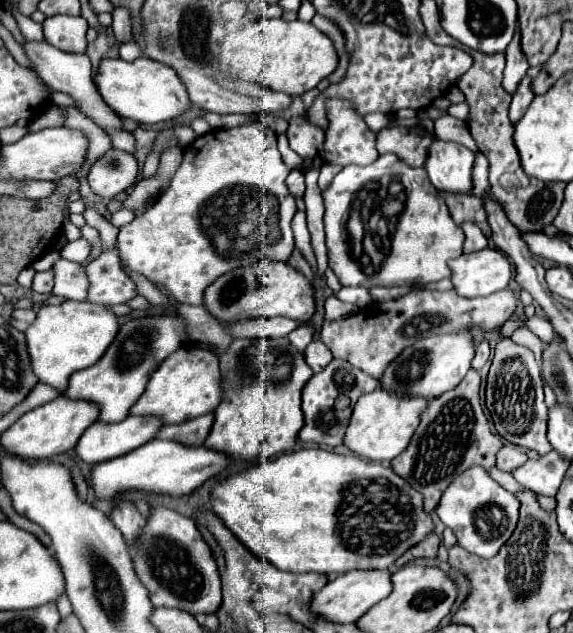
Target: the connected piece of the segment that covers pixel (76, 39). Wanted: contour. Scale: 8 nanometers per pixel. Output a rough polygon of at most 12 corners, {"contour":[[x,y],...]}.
{"contour":[[51,16],[45,40],[65,52],[83,54],[87,20]]}

